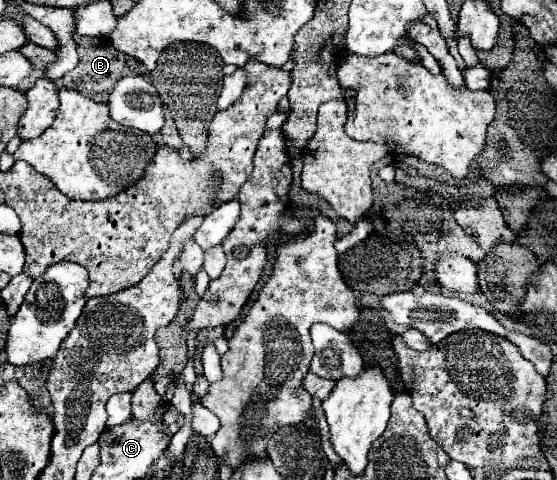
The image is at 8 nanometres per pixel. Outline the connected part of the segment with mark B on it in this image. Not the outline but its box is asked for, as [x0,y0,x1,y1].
[62,35,126,103]

